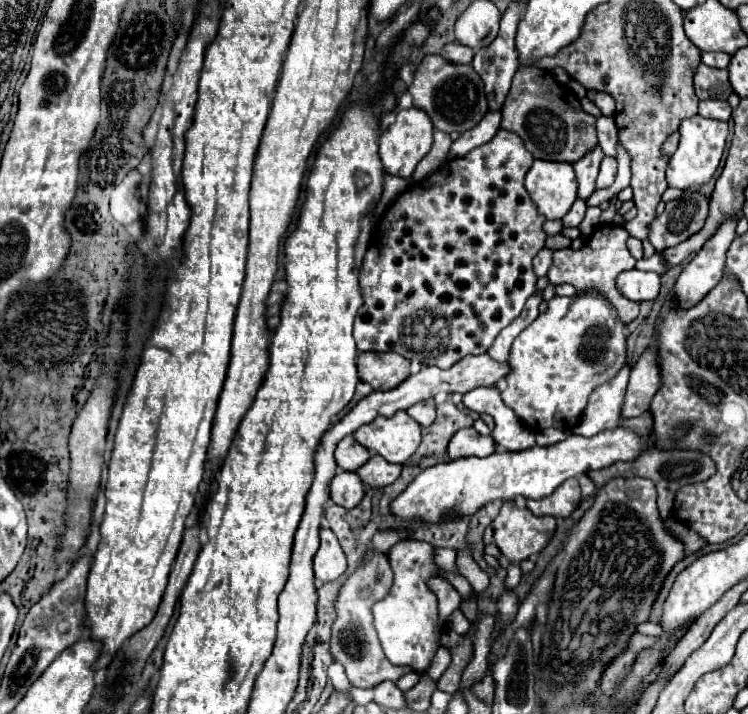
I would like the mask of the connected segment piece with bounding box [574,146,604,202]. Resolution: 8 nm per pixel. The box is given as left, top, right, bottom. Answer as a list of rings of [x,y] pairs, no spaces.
[[[596,146],[594,152],[586,154],[582,160],[578,160],[578,164],[574,164],[574,172],[576,172],[576,180],[578,180],[578,198],[584,202],[596,190],[594,182],[596,182],[598,166],[600,166],[602,158],[604,158],[604,154],[602,154],[600,146]]]

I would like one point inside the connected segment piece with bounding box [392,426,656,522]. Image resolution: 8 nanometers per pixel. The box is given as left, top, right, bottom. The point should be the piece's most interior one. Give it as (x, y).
(463, 485)

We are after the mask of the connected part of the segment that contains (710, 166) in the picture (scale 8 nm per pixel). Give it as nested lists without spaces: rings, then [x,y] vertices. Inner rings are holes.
[[[694,116],[682,122],[680,126],[680,146],[678,150],[672,154],[668,170],[666,170],[666,180],[670,188],[678,188],[678,190],[688,190],[688,188],[696,188],[700,184],[706,184],[722,158],[724,152],[724,144],[726,144],[726,136],[728,136],[728,124],[720,122],[720,120],[708,120],[702,116]]]

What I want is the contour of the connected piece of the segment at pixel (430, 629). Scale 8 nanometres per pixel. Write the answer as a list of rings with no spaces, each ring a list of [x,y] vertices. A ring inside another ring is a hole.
[[[402,540],[392,546],[388,560],[394,570],[394,584],[388,596],[376,602],[372,608],[374,624],[386,658],[398,666],[412,666],[416,672],[424,672],[428,668],[440,646],[440,632],[436,632],[438,604],[436,596],[426,586],[426,580],[438,572],[432,552],[434,548],[420,540]]]

